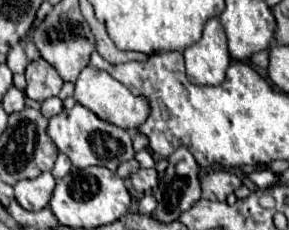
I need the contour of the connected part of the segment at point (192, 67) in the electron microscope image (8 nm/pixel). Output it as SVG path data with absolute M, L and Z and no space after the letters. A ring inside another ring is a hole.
M218 17L206 21L198 43L184 51L186 75L194 85L220 85L230 65L224 29Z

